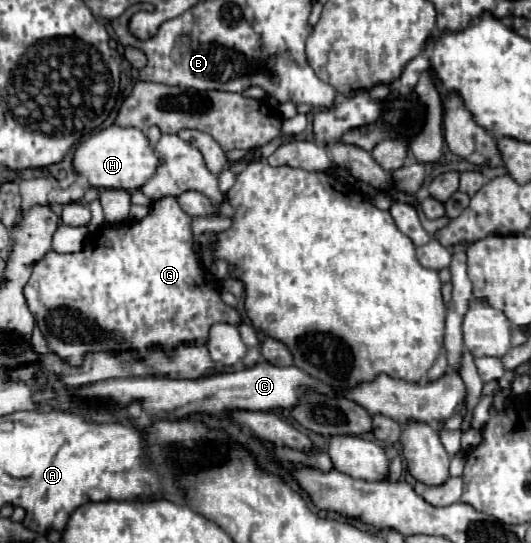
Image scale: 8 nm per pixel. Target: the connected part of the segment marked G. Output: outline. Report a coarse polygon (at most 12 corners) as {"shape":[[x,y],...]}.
{"shape":[[177,197],[49,251],[25,285],[51,353],[207,345],[241,325]]}

